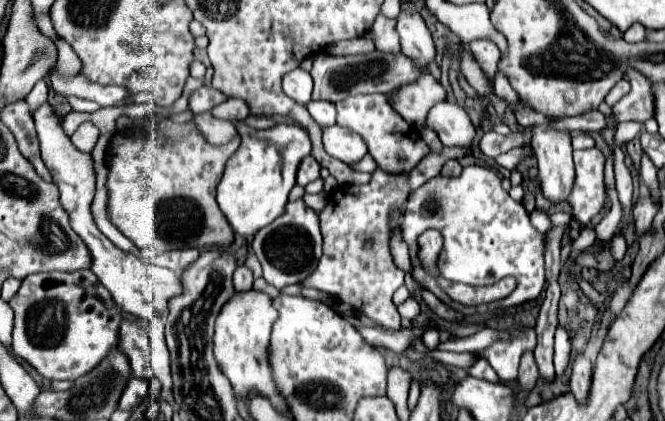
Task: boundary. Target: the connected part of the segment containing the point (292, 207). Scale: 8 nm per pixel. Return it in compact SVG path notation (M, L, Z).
M303 200L289 202L285 212L273 220L273 224L267 224L257 232L253 238L253 252L263 266L263 274L269 274L269 282L275 288L305 280L317 268L317 260L321 258L321 232L315 210L305 206Z

